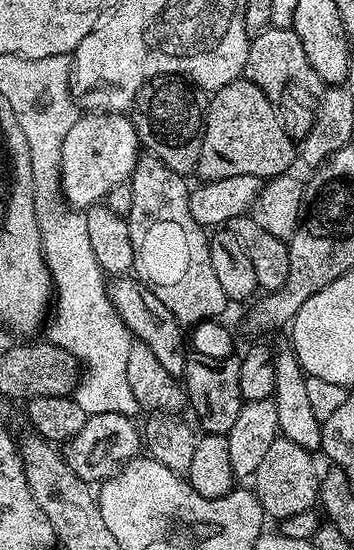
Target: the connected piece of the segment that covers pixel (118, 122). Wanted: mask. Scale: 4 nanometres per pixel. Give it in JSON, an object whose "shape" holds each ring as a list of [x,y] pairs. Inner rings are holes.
{"shape":[[[87,113],[69,129],[65,145],[61,145],[59,186],[68,207],[86,209],[106,200],[107,189],[130,180],[141,144],[135,126],[123,113]]]}

